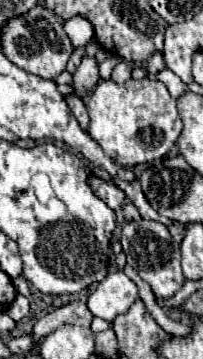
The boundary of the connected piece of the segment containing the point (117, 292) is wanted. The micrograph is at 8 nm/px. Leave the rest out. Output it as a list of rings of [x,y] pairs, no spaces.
[[[112,269],[96,291],[88,297],[88,309],[94,317],[114,321],[114,317],[126,313],[138,299],[138,287],[122,271]]]

